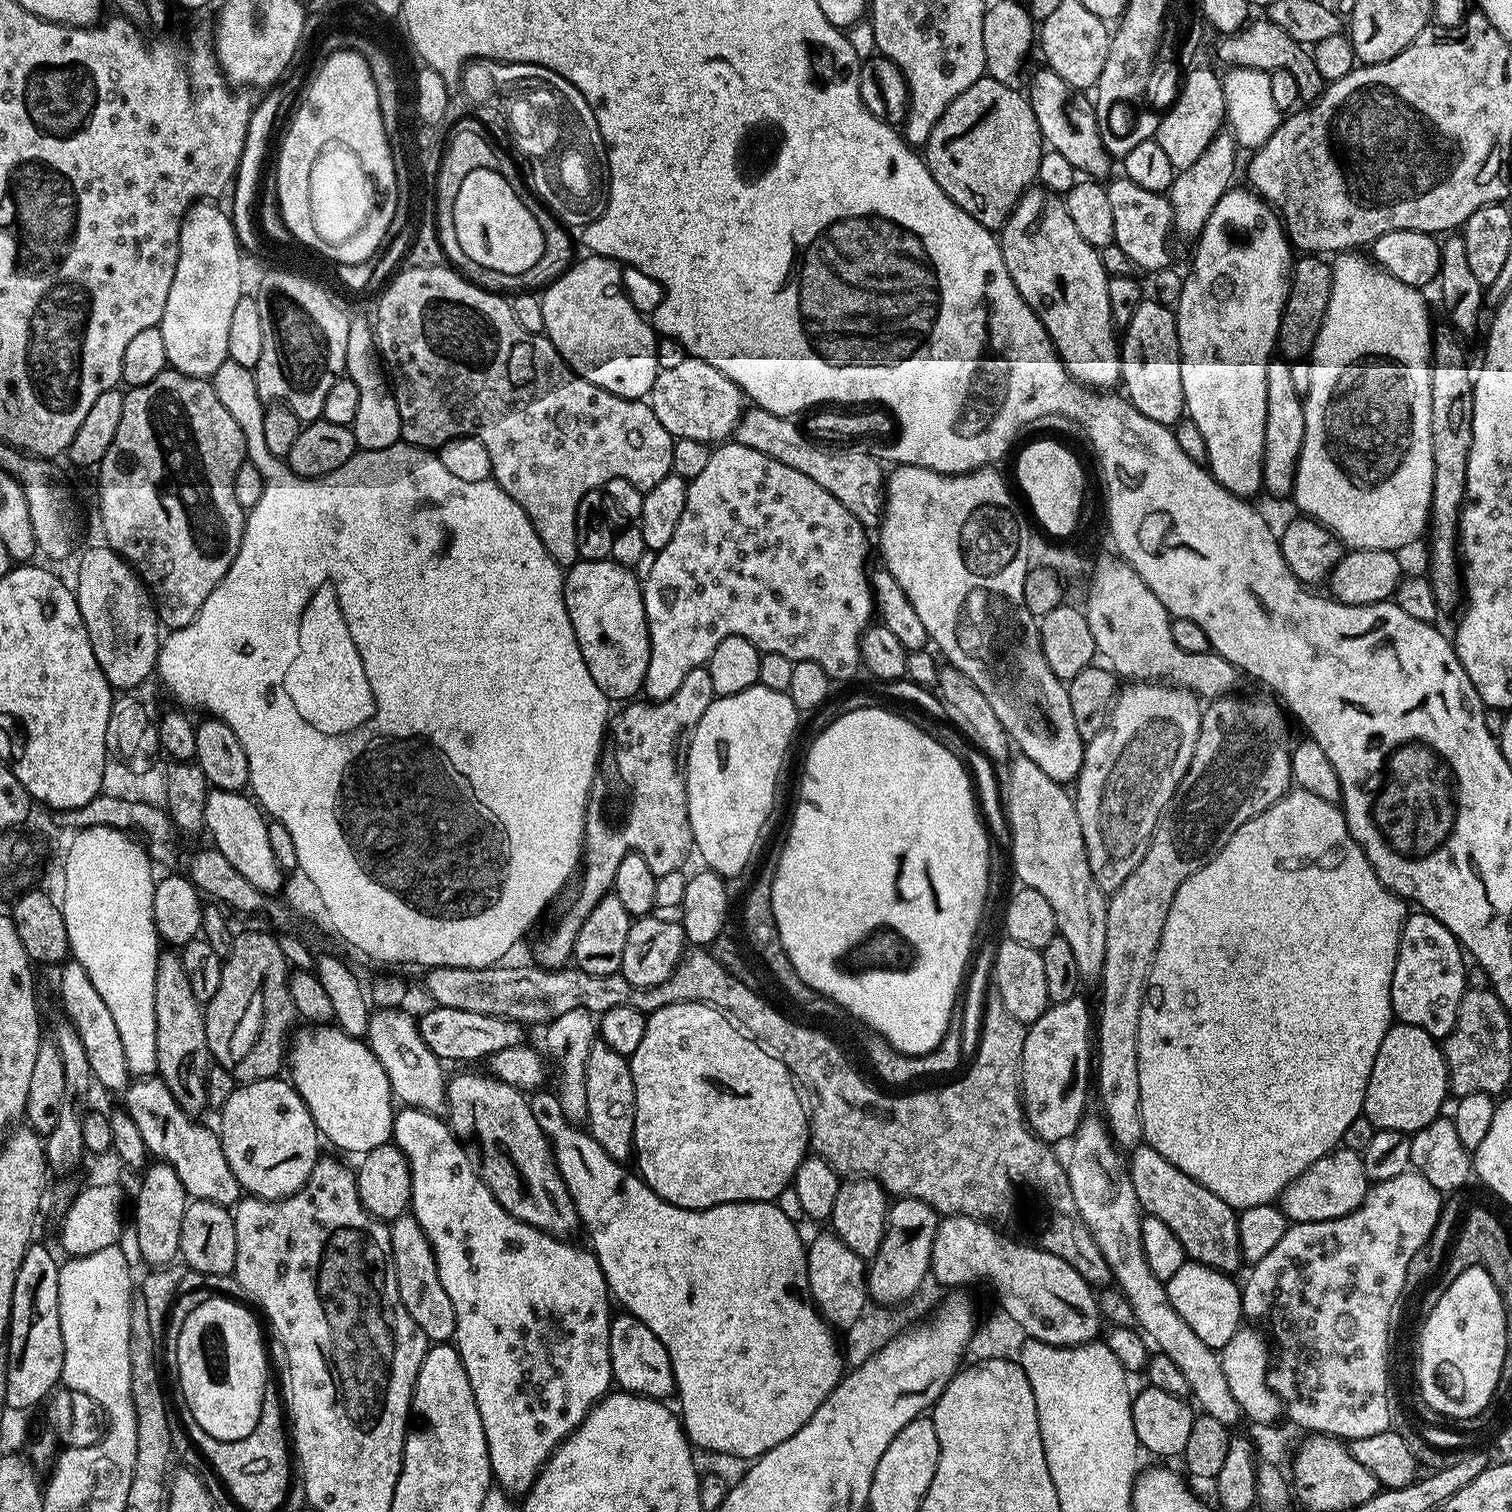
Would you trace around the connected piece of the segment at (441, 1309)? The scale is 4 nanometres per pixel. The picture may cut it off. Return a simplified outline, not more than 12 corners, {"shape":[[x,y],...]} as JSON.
{"shape":[[410,1214],[390,1246],[406,1314],[429,1342],[456,1334],[430,1242]]}

